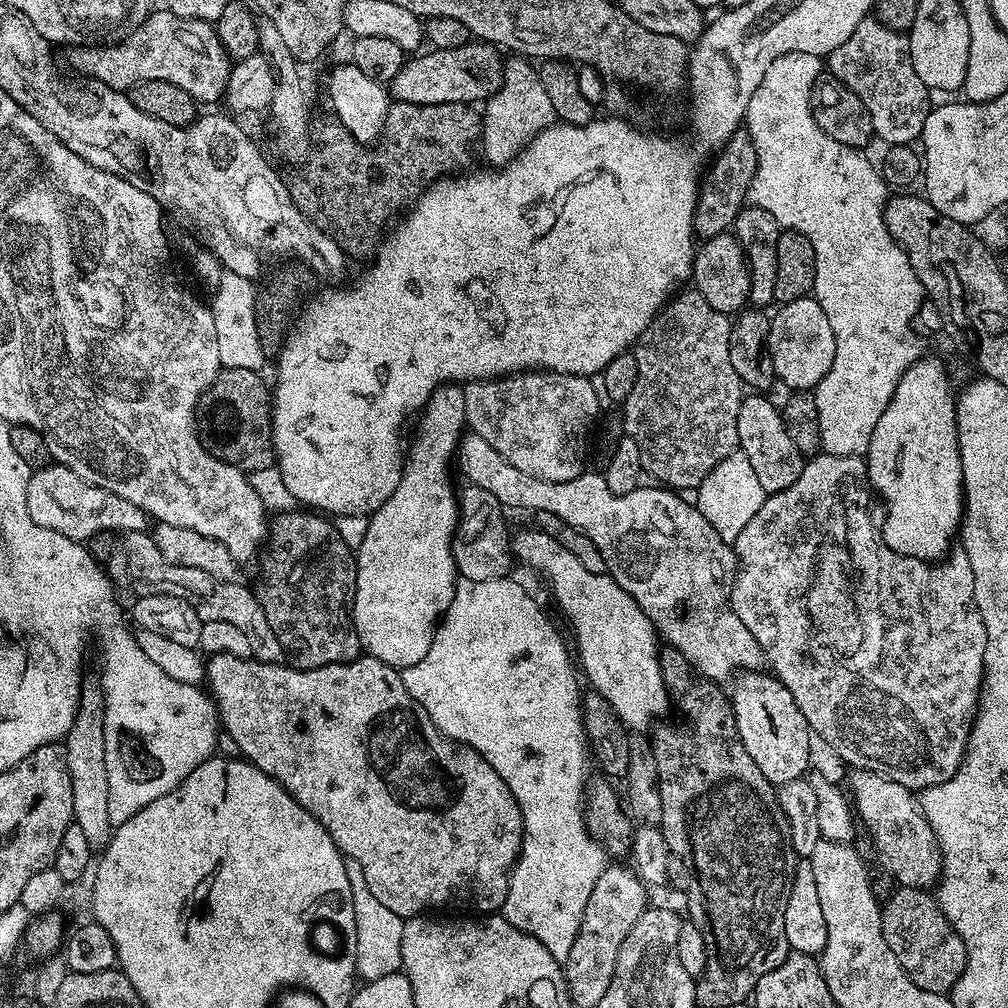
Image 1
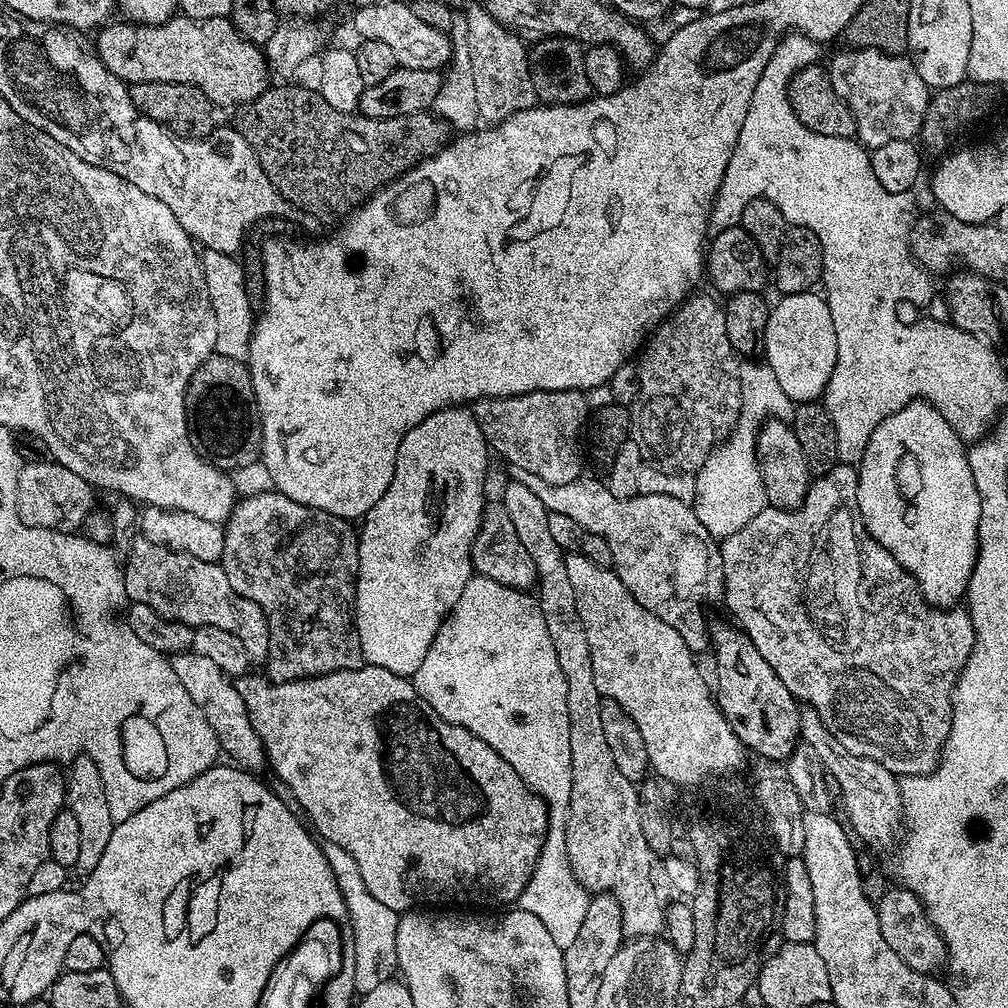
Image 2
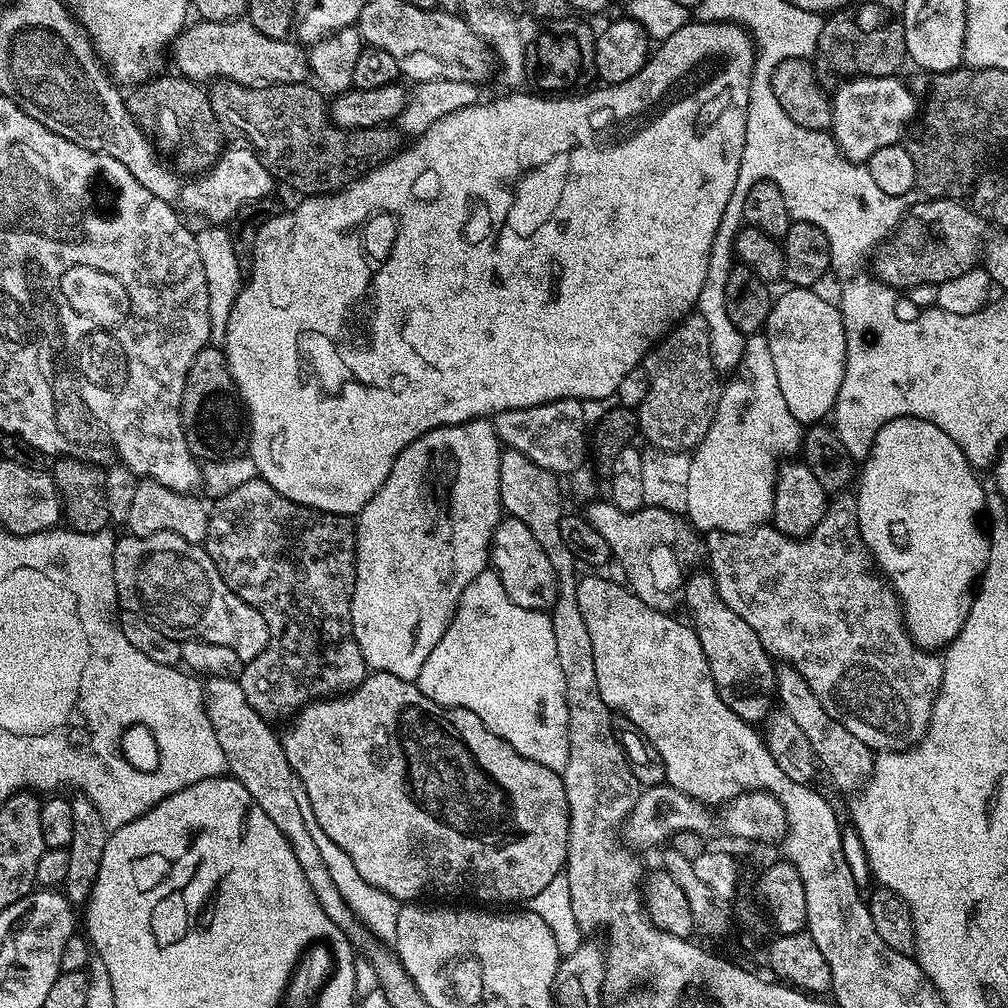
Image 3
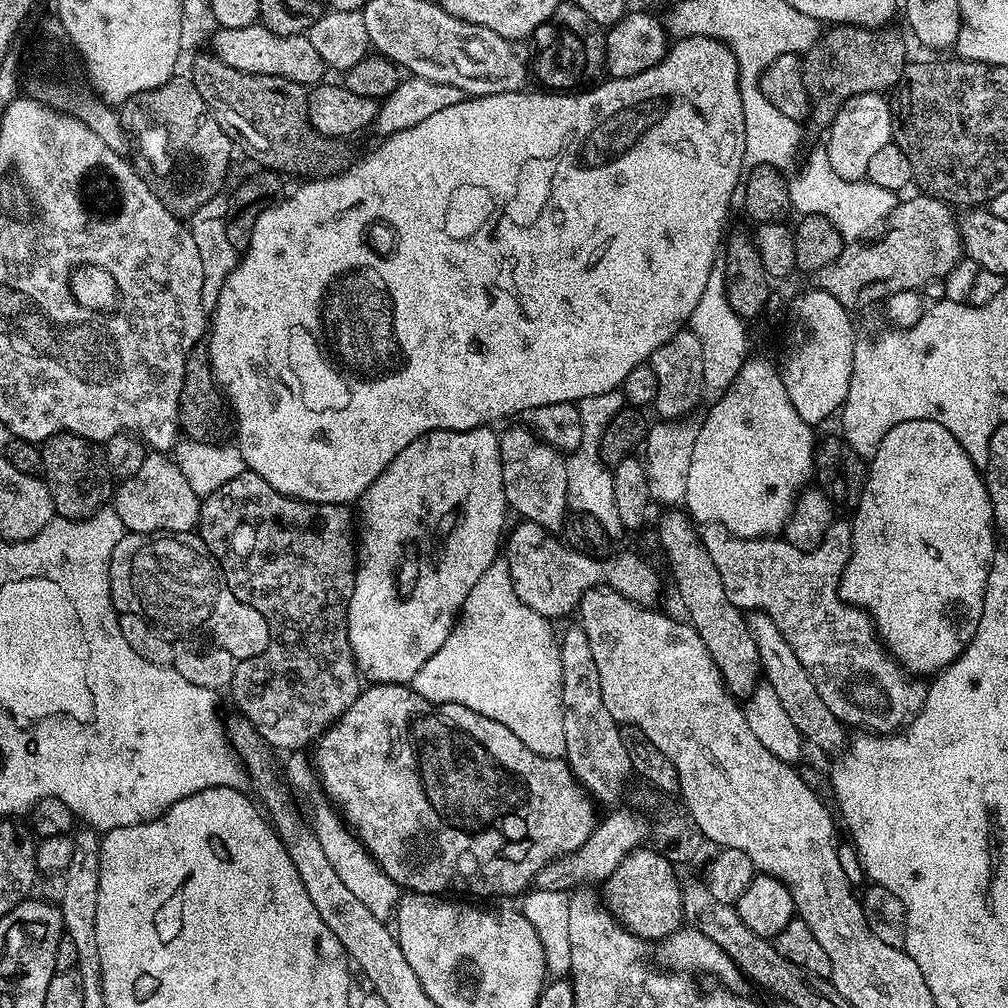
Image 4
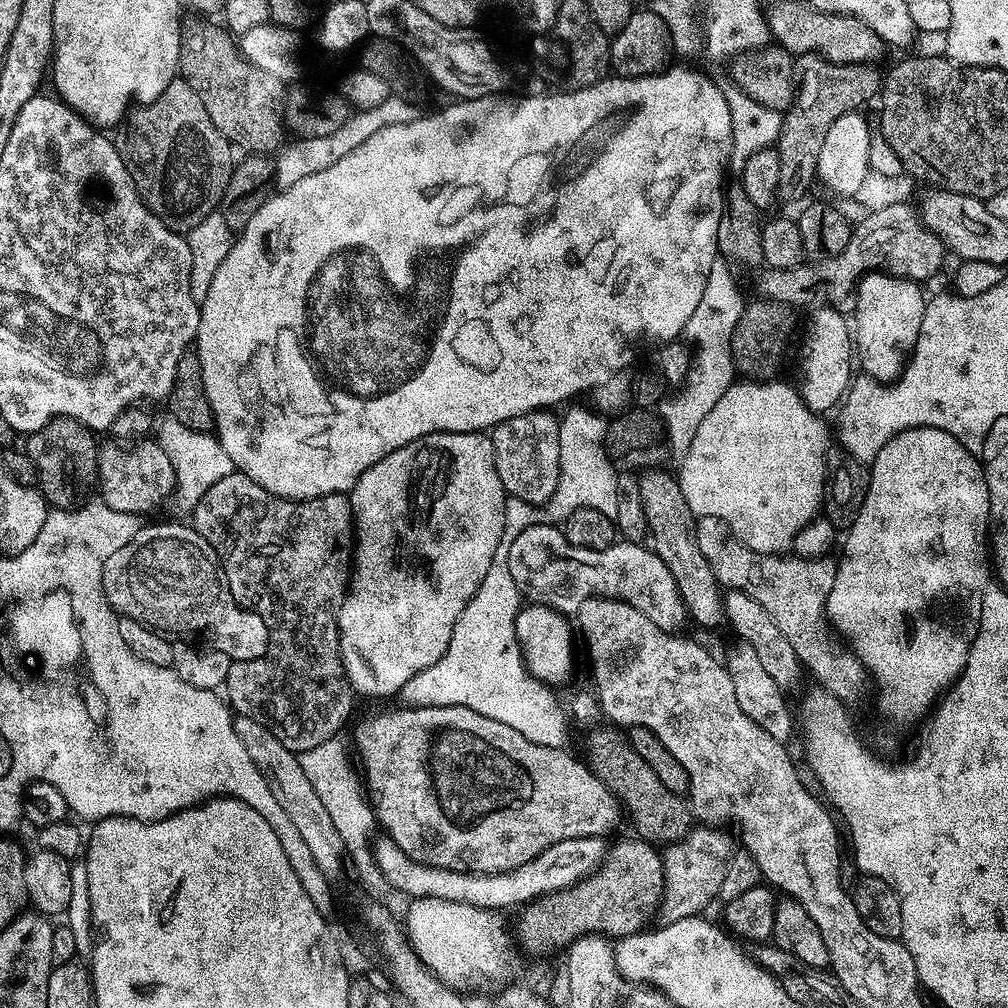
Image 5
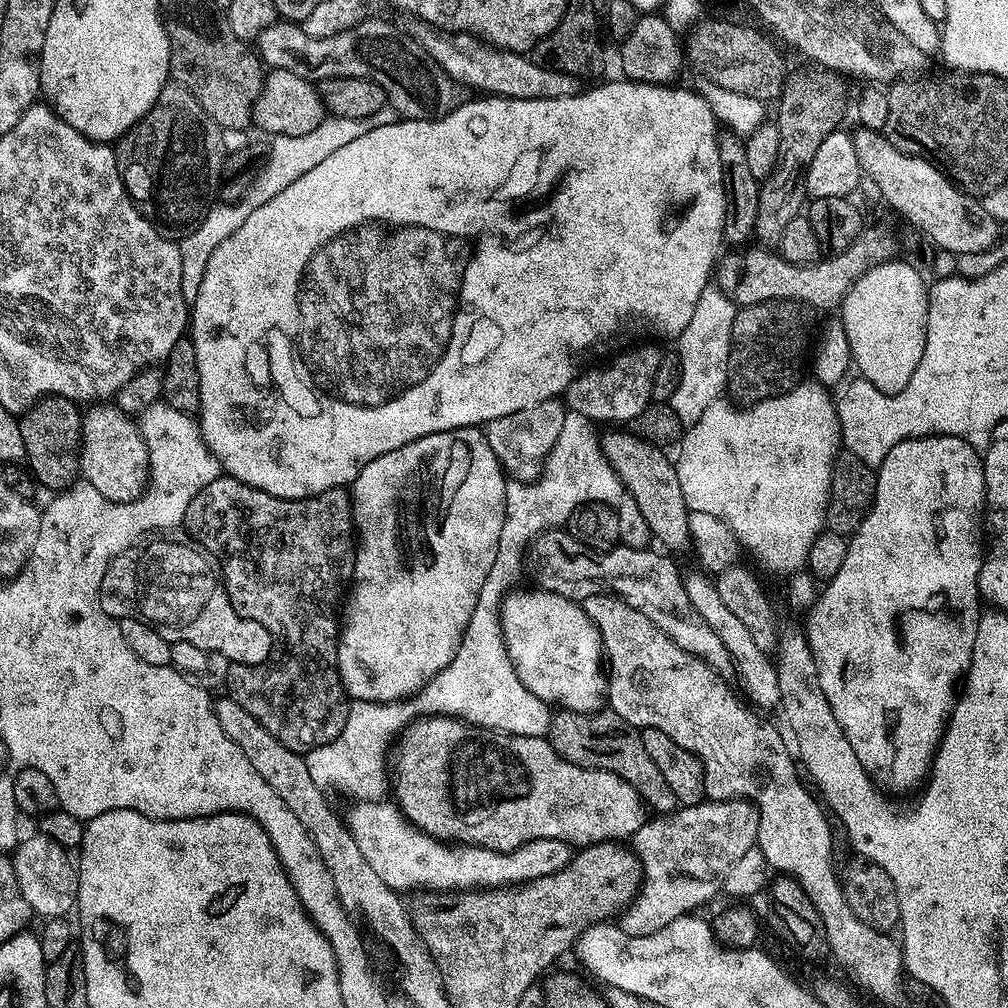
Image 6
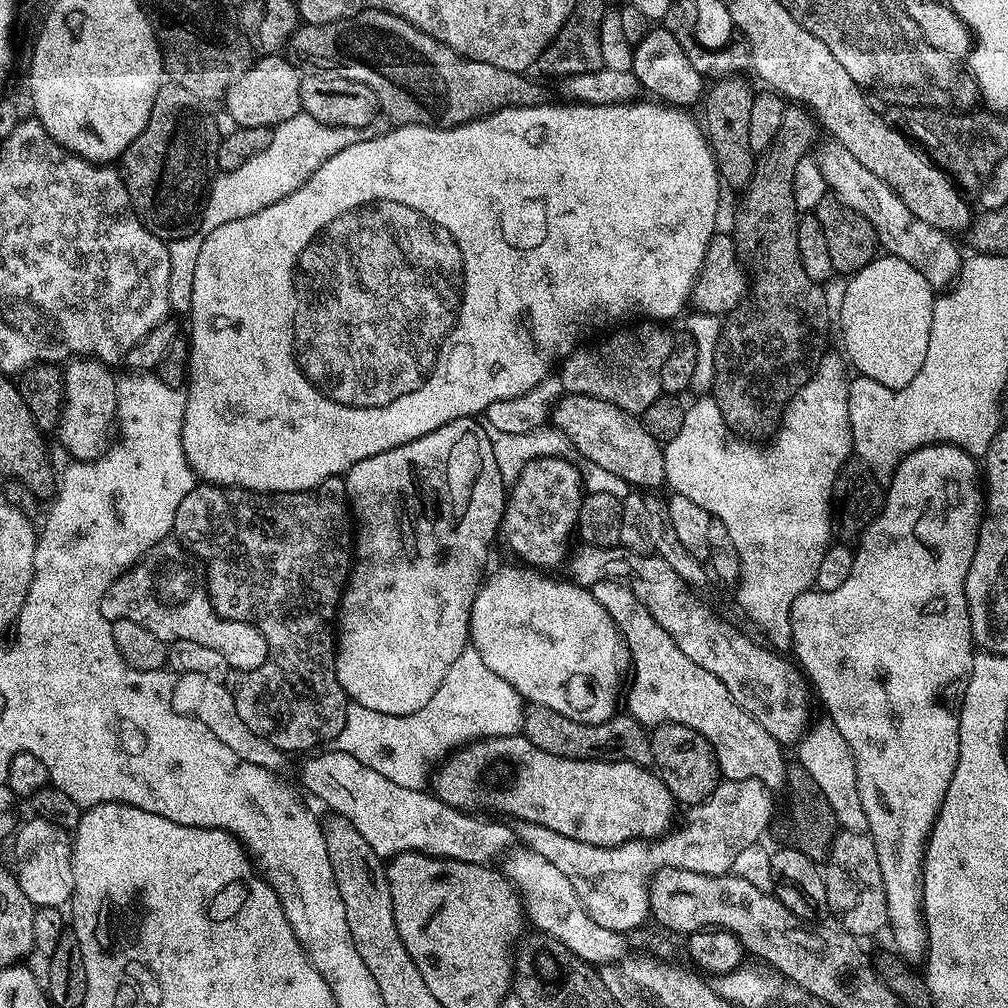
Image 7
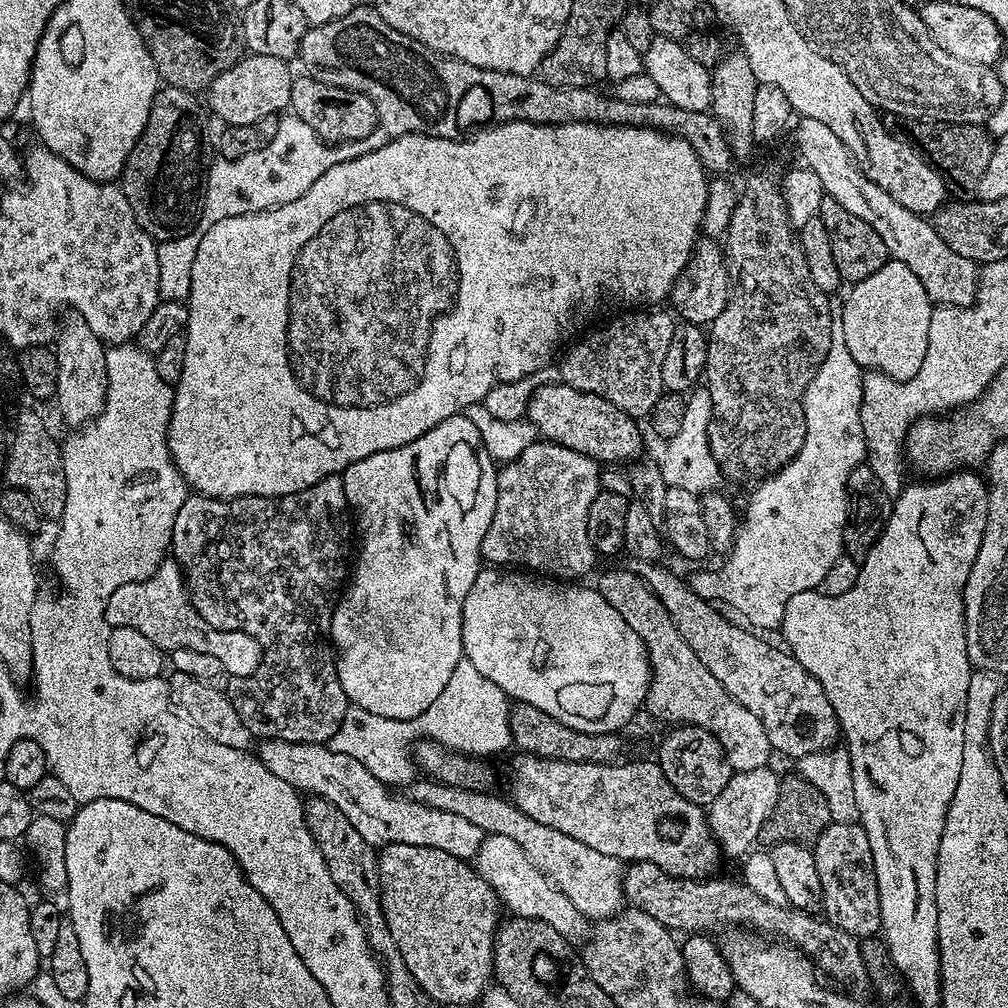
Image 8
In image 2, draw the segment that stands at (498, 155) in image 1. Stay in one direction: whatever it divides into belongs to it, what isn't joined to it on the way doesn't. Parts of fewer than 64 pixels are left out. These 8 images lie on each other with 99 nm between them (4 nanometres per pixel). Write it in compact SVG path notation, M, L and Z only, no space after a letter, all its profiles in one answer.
M483 5L469 8L466 30L468 75L477 91L481 119L488 124L500 123L515 113L535 107L539 96L532 76L530 52L526 44L522 45L523 39L501 24Z

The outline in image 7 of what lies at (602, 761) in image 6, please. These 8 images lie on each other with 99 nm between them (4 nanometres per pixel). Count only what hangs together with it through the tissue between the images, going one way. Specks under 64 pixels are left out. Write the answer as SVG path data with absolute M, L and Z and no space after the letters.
M534 704L524 715L522 734L527 740L534 742L538 750L546 750L546 754L554 754L558 758L621 760L643 766L652 764L652 741L649 729L627 714L617 714L606 722L587 724L574 722L574 718L566 718L566 714L558 714L558 710L550 710L541 704Z

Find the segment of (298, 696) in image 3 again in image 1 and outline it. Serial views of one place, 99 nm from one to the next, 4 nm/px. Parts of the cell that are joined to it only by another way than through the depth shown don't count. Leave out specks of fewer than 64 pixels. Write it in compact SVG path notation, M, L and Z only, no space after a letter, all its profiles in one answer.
M312 510L273 515L263 556L272 567L272 576L262 577L254 591L287 659L297 668L348 664L358 659L362 649L352 622L356 558L336 533L335 523Z

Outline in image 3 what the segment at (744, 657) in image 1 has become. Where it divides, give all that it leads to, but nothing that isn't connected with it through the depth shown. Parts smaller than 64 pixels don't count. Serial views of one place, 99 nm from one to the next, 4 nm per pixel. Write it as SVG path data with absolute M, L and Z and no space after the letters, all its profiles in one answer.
M610 502L589 503L586 518L606 538L615 563L624 567L623 579L627 587L646 606L659 612L671 613L678 604L686 572L680 569L680 556L676 553L676 539L680 536L680 524L675 515L665 509L645 506L636 512L623 512Z

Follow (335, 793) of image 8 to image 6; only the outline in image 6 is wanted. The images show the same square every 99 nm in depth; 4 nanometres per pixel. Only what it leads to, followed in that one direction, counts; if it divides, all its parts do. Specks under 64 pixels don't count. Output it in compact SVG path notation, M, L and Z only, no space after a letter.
M360 800L356 802L352 809L346 816L346 823L350 834L354 838L354 842L358 842L358 850L362 850L362 858L366 858L366 862L370 862L370 866L374 870L374 874L378 874L378 878L382 878L382 882L386 882L386 886L397 890L405 890L404 888L423 889L426 887L430 890L472 890L477 886L515 886L518 884L527 884L530 880L537 880L543 876L553 876L556 872L561 872L563 868L568 867L569 860L573 859L574 852L569 845L565 844L562 840L555 840L554 838L542 838L541 840L531 840L522 846L518 846L513 852L499 852L494 848L484 848L481 844L463 844L461 842L445 843L445 841L426 833L421 828L416 828L415 825L408 821L403 812L395 803L389 802L384 804L380 800Z

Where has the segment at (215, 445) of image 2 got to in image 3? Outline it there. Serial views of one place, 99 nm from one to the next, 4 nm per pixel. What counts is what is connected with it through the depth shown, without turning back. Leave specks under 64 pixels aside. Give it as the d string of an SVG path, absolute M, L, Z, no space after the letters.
M205 346L194 354L194 362L190 362L182 390L180 421L186 446L197 461L229 460L249 451L250 417L228 369L228 360L219 347Z

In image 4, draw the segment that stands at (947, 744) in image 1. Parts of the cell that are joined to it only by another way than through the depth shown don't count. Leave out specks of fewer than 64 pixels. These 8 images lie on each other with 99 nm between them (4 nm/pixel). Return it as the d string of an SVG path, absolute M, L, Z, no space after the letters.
M833 519L821 544L812 552L796 549L784 538L735 536L720 524L703 525L699 533L706 546L706 554L710 554L718 575L722 577L726 598L745 613L765 612L774 626L782 630L786 642L790 642L790 650L794 650L794 654L798 654L798 662L806 666L806 674L810 674L822 702L826 702L830 714L834 714L841 724L868 734L895 734L920 713L928 684L909 674L892 657L892 653L881 644L864 609L845 604L840 599L840 579L852 553L852 525L847 519Z

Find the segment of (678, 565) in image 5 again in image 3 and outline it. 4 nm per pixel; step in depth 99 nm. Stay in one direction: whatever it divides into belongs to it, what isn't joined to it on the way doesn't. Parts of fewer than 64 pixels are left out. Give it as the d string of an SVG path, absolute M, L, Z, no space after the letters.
M703 571L693 576L691 573L684 581L682 604L688 607L687 619L696 631L698 642L702 642L702 654L706 654L710 678L714 678L714 686L722 702L726 702L726 706L730 706L730 710L745 723L759 725L768 719L774 708L776 668L773 657L762 646L756 631L738 618L726 602L722 602L722 594L718 594L711 571Z

